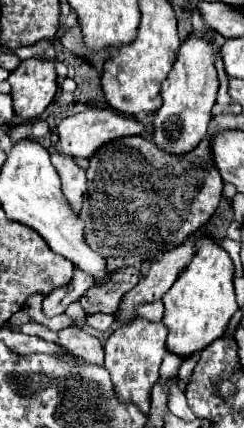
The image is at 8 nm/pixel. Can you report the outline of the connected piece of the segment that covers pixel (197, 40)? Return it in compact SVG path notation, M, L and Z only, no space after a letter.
M195 33L179 47L179 57L161 87L163 105L153 117L153 141L161 151L167 151L169 155L185 155L187 151L193 151L197 143L207 135L211 109L219 89L217 71L213 65L217 53L217 43L211 43L209 39Z

